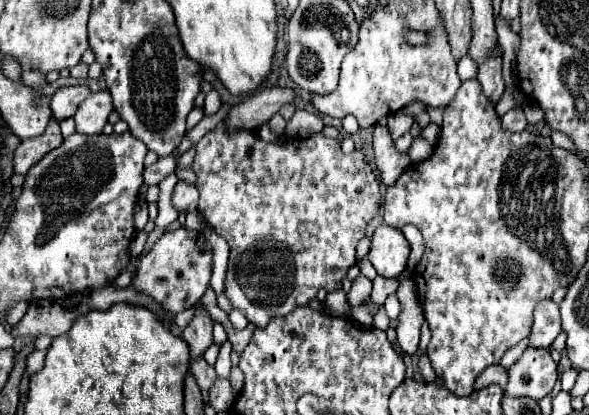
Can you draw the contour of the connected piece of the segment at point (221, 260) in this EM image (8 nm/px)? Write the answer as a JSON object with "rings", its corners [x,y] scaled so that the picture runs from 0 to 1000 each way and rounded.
{"rings":[[[350,547],[343,559],[348,576],[358,588],[362,602],[362,653],[357,689],[367,711],[380,701],[380,672],[389,624],[389,593],[362,552]]]}

